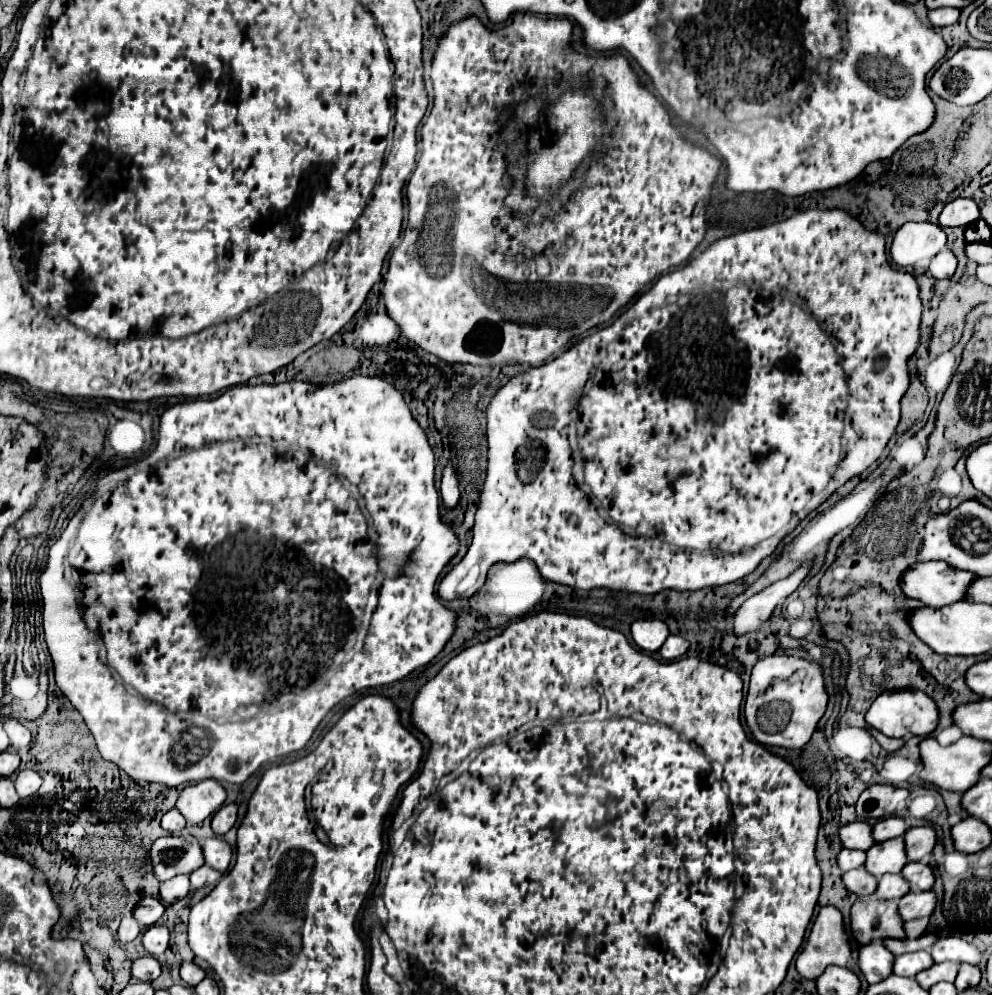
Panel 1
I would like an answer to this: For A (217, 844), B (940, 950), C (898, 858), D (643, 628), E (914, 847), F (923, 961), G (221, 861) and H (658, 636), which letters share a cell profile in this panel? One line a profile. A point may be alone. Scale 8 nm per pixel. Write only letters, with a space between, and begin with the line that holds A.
A G
B
C
D H
E
F

